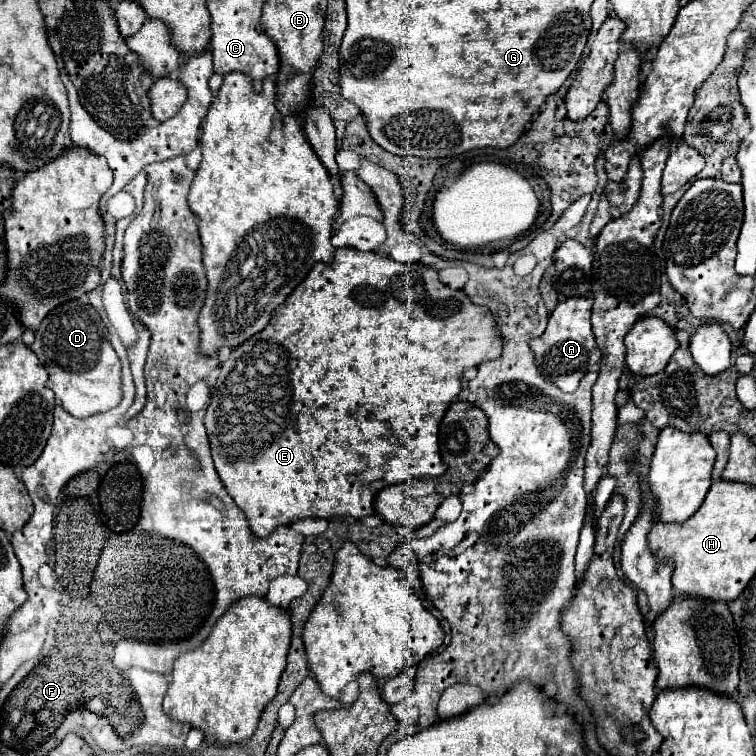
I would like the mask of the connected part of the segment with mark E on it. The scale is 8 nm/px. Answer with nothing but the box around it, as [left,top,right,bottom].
[205,248,501,538]

